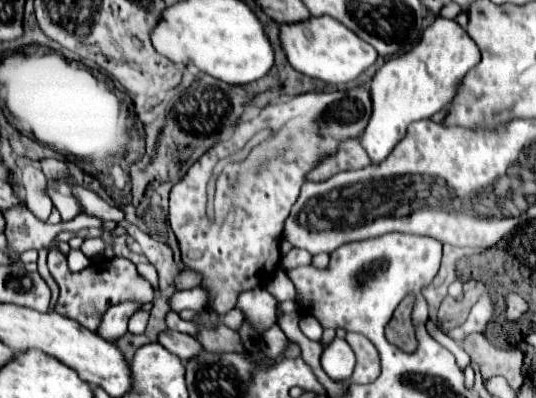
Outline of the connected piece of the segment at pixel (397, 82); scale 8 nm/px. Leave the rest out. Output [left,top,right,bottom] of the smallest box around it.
[361,17,481,163]

